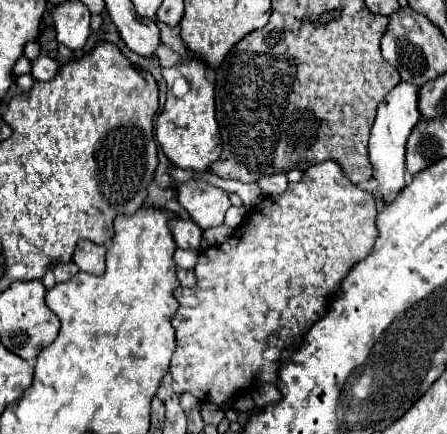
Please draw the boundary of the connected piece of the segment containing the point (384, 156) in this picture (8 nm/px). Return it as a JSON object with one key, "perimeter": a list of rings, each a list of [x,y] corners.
{"perimeter":[[[399,83],[379,105],[377,119],[371,127],[371,139],[369,139],[369,161],[373,165],[373,179],[377,179],[379,187],[373,191],[375,201],[379,205],[387,205],[389,195],[397,197],[401,189],[405,187],[405,145],[409,139],[409,133],[419,123],[419,111],[417,111],[417,87],[411,83]]]}

